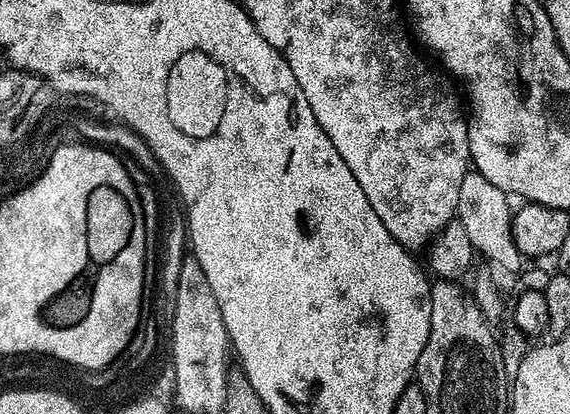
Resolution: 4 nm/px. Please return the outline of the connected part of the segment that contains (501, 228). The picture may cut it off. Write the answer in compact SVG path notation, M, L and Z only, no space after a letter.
M471 170L463 178L459 186L459 199L456 207L456 219L467 230L467 238L471 240L474 251L485 256L491 263L501 268L507 274L522 273L523 257L518 247L515 246L512 236L512 209L507 202L508 193L505 193L497 186L492 185L483 178L477 171Z

